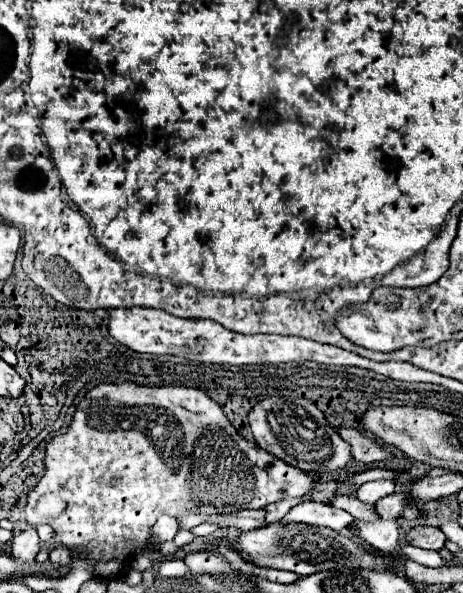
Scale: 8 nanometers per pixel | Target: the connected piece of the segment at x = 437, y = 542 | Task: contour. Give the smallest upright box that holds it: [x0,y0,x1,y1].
[407,526,445,550]

